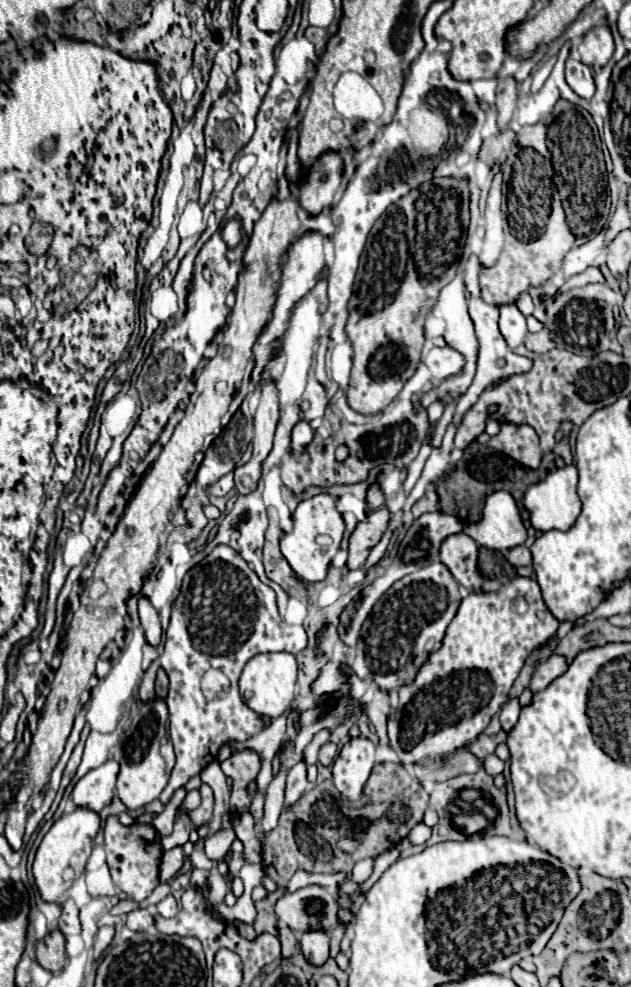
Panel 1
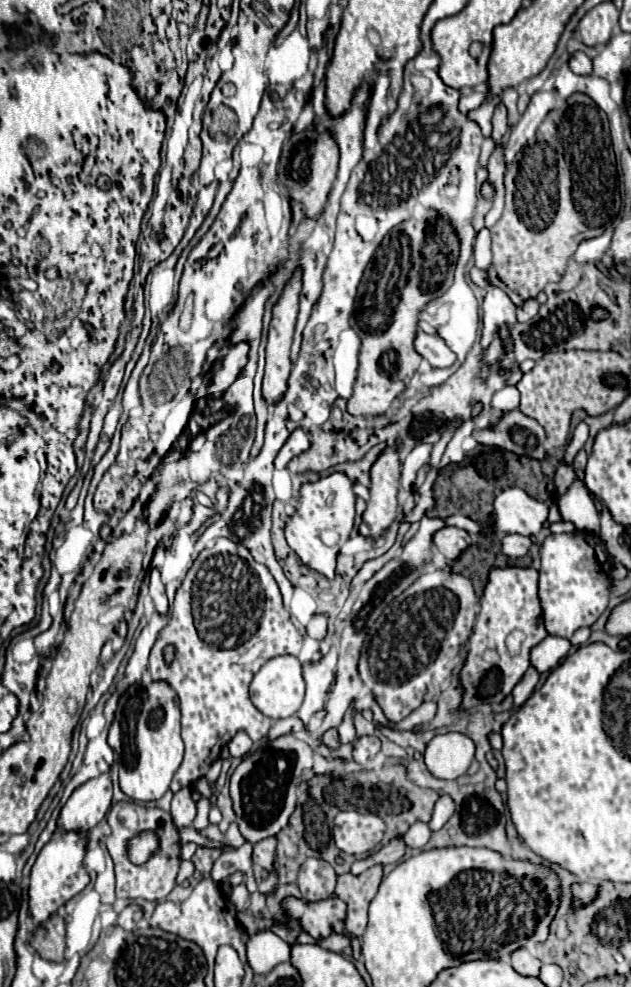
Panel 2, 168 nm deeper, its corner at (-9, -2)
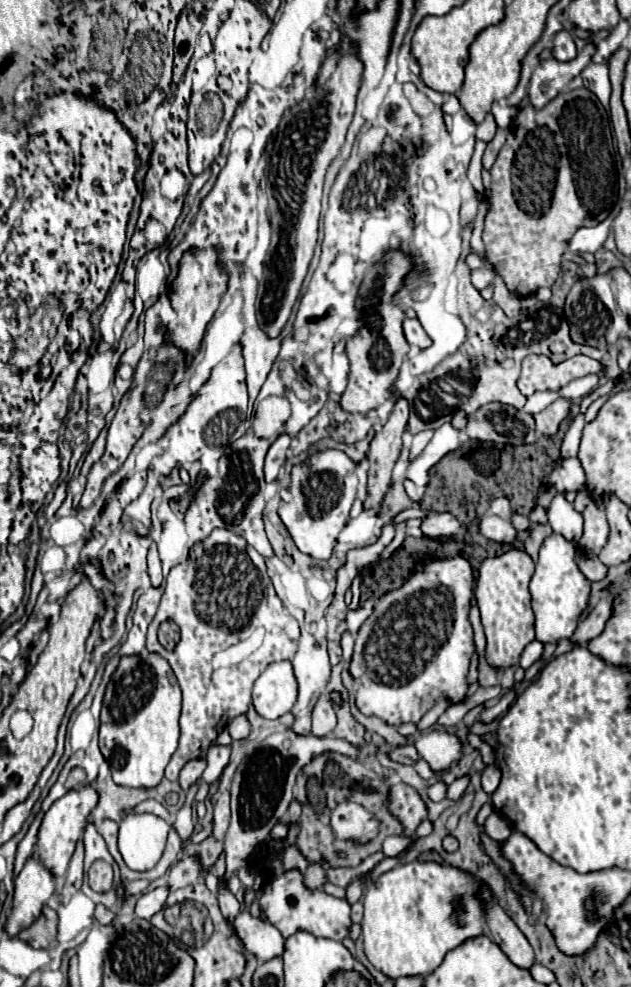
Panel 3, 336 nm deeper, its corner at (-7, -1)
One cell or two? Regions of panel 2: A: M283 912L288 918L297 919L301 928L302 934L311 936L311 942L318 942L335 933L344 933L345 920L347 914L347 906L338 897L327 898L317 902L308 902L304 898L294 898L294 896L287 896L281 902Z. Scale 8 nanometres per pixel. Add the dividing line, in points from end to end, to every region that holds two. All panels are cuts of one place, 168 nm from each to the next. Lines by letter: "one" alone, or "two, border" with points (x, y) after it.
A: one

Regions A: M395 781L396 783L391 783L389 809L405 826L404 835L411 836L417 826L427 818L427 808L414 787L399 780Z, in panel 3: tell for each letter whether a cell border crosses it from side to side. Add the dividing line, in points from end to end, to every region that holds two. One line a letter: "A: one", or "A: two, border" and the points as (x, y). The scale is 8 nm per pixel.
A: one

